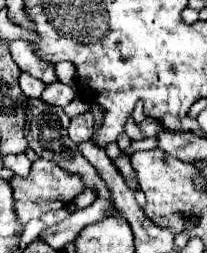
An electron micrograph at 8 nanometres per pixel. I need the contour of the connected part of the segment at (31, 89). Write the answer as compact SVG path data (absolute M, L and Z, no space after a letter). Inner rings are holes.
M22 73L20 75L20 87L22 91L28 95L28 97L40 97L40 93L44 91L44 83L28 73Z

